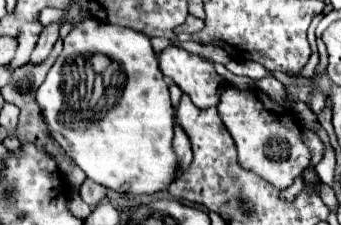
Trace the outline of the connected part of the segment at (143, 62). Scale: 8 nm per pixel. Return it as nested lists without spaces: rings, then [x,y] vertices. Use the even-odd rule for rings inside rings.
[[[86,18],[64,38],[64,50],[58,56],[56,64],[50,68],[44,84],[38,88],[36,100],[54,140],[86,172],[90,180],[120,194],[156,194],[166,190],[178,176],[178,158],[172,150],[174,106],[170,102],[164,74],[158,68],[158,58],[146,34]],[[98,52],[124,64],[125,74],[128,76],[126,90],[122,92],[118,106],[114,106],[114,110],[108,110],[102,120],[78,122],[76,132],[62,134],[62,130],[66,128],[58,118],[58,114],[62,114],[62,94],[58,94],[58,82],[62,82],[62,62],[66,62],[66,58],[74,54]]]

